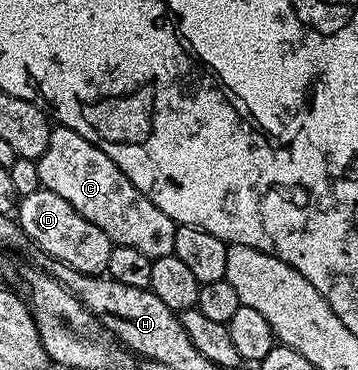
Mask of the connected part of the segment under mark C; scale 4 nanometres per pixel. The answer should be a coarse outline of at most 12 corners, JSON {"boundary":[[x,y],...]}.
{"boundary":[[52,128],[40,186],[152,259],[175,221],[105,151]]}

